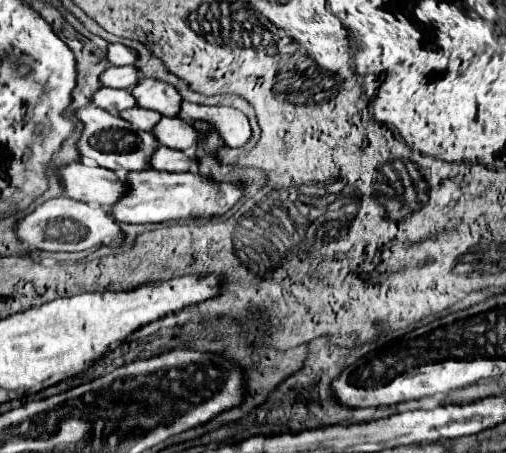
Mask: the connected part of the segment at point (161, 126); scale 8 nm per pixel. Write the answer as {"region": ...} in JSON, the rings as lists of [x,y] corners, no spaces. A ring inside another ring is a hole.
{"region":[[[162,116],[152,132],[158,136],[158,142],[162,146],[168,146],[172,150],[188,150],[198,144],[198,132],[180,118]]]}

